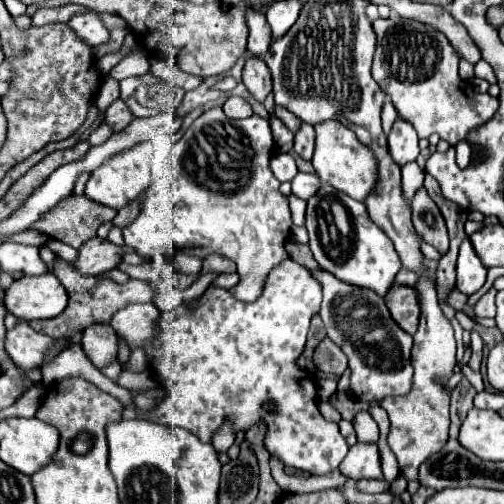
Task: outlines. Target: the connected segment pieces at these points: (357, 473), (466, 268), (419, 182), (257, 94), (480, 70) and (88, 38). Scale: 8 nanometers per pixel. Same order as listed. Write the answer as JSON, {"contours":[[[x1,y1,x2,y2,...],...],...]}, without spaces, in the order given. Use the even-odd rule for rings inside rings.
{"contours":[[[356,443,350,447,348,455,340,463,340,473,352,481,360,479,380,479,384,481,380,469,380,455,376,443]],[[464,237,464,241,460,243,458,261,456,261,456,287,464,295,472,295,484,285,486,273,488,273,488,269,482,265,478,255,474,253,470,239]],[[410,163,410,165,404,165,402,167,402,195,404,199,408,201,408,205,412,203,416,191,424,185,424,171,416,165,416,163]],[[248,57,242,79,244,79,244,85,250,91,250,95,256,101,264,103,266,95,272,91,272,79,270,79,270,71,268,71,266,63,258,57]],[[478,61,478,63,474,65,474,75,480,77,480,79,486,79,490,85,496,83,496,75,494,75,492,67,490,67,486,61]],[[94,11,92,13,84,13,84,15,74,15,68,21,68,27,78,35,78,39,88,43,90,47,98,47,100,43,108,43,110,41,108,29,100,21,98,13,94,13]]]}

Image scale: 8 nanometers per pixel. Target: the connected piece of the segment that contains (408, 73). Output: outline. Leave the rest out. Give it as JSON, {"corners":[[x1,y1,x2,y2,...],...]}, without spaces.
{"corners":[[398,15,376,19,372,27,378,41,372,61,372,77,390,97,398,115,412,123,420,139,438,133,440,139,450,143,450,147,456,147,460,141,468,141,469,131,492,119,498,109,498,97,476,93,464,85,458,75,460,55,440,31,432,25,402,19]]}

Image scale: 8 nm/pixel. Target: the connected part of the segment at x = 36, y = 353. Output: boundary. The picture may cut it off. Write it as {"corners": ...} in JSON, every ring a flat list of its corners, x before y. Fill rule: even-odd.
{"corners":[[26,321,18,323,14,329,6,331,6,353,18,367,40,367,44,353,52,347,54,339,34,331]]}

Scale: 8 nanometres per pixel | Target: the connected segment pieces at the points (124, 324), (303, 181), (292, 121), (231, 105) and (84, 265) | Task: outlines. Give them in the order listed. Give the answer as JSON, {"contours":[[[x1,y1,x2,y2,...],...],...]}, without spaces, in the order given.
{"contours":[[[132,303,114,313,110,325,130,348,142,347,156,334,160,311,154,303]],[[298,173,292,181,292,195,300,197,302,201,310,199,312,195,316,195,316,191,320,189,320,179,316,175,306,175,306,173]],[[276,107,276,117,290,129,290,131,294,131,296,133,296,129,300,129,300,123,298,123,298,119,294,117,294,115,290,115,286,109,282,109,282,107]],[[230,97,230,99,224,103,222,109,224,109,224,113,226,113,228,117,232,117,232,119,244,119,244,117,252,115,250,105,248,105,244,99,240,99,240,97]],[[94,237,88,243,84,243,84,247,78,249,78,257,72,265,82,275,96,277,100,273,108,273,116,269,124,253,126,253,124,247,116,247,108,239]]]}

